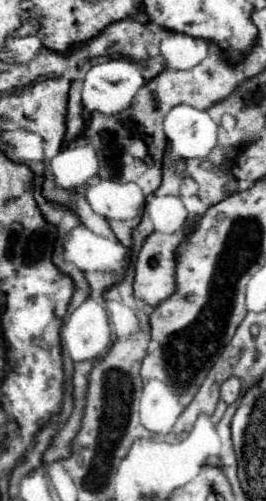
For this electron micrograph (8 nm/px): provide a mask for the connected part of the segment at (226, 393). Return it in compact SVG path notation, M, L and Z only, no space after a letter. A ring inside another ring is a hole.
M230 377L226 379L222 385L220 385L220 397L226 401L226 403L234 403L238 397L240 397L240 381L236 377Z

